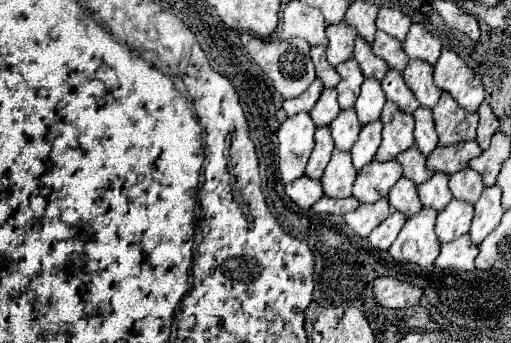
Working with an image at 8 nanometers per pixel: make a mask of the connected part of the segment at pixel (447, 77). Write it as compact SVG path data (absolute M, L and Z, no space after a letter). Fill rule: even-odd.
M449 48L441 50L435 64L435 84L449 92L465 110L477 110L485 98L485 88L481 78L469 68L459 54Z

